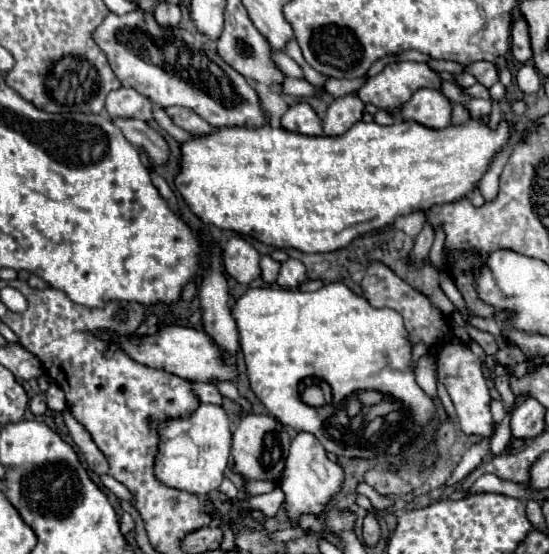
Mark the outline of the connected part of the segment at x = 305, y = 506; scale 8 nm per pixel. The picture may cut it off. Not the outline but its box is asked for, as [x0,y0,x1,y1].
[281,432,345,522]

